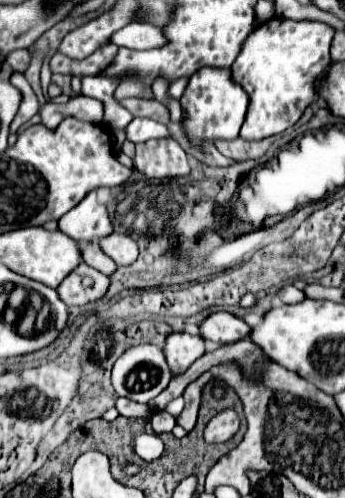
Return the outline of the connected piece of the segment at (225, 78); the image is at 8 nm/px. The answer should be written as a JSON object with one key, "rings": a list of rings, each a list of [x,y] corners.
{"rings":[[[203,67],[203,71],[195,71],[191,75],[189,85],[181,97],[181,105],[187,111],[189,119],[183,121],[187,135],[197,145],[199,141],[215,141],[215,139],[235,139],[243,125],[249,95],[233,81],[229,69],[221,67]]]}

